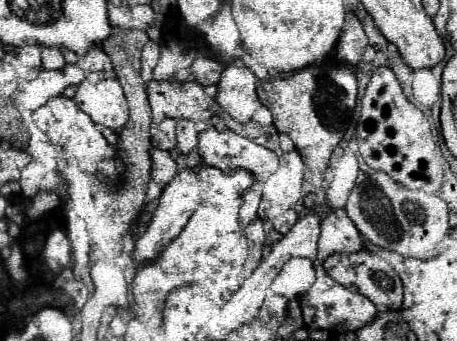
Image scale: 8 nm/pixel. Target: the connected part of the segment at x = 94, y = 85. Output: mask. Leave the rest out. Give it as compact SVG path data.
M113 70L89 72L73 100L99 126L117 132L127 122L129 106Z

